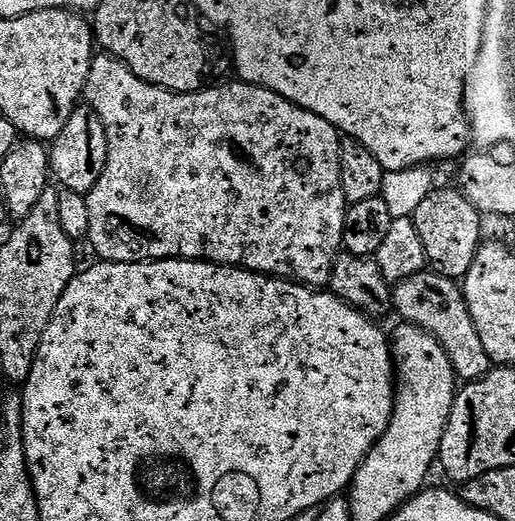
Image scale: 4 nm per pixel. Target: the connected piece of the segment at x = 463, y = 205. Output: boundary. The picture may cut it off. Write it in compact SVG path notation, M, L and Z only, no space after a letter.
M431 189L412 217L416 224L416 232L420 232L420 240L424 240L424 252L429 269L435 274L443 274L445 278L462 280L465 279L468 268L472 268L476 261L476 252L484 241L484 218L465 198L461 189L453 189Z

